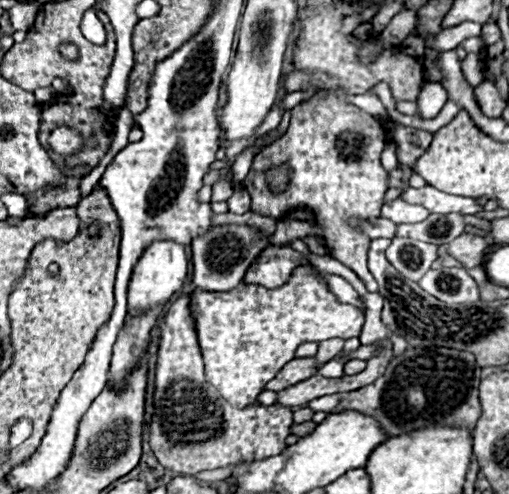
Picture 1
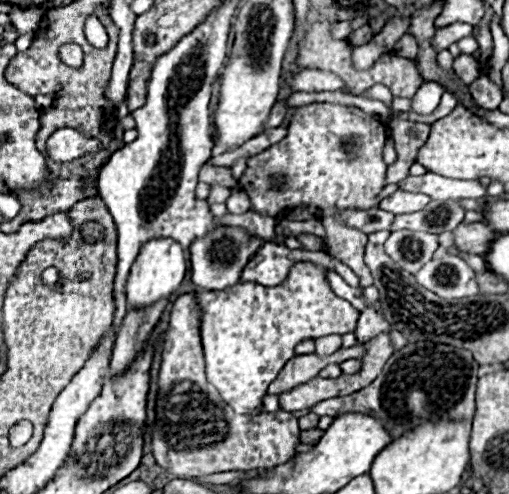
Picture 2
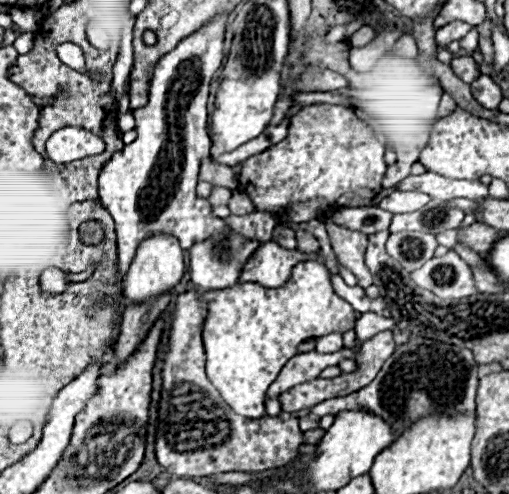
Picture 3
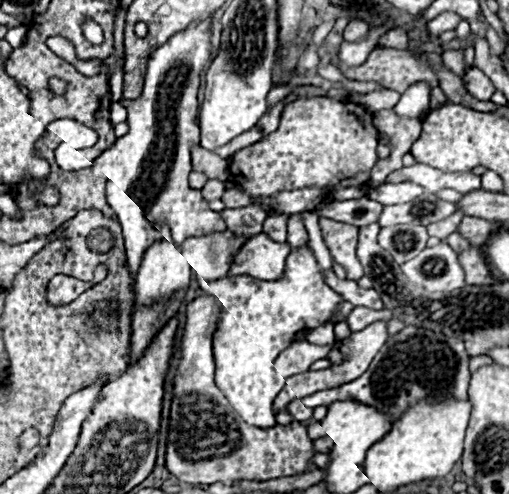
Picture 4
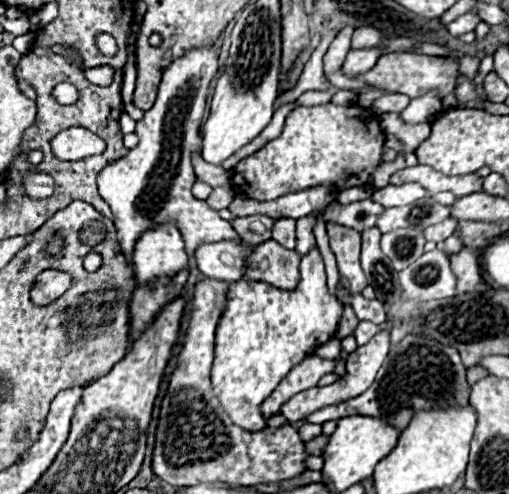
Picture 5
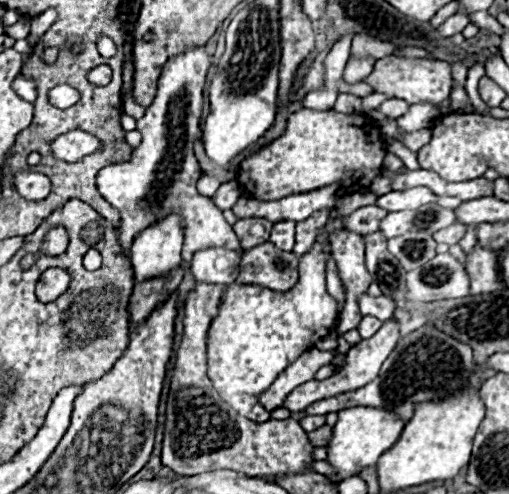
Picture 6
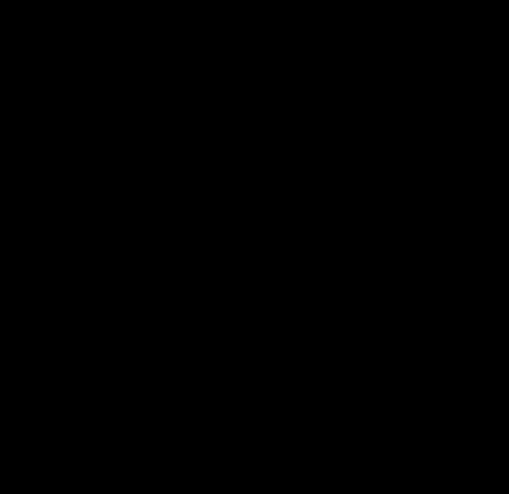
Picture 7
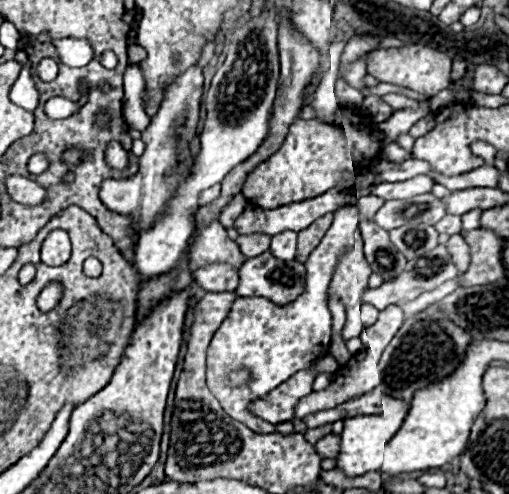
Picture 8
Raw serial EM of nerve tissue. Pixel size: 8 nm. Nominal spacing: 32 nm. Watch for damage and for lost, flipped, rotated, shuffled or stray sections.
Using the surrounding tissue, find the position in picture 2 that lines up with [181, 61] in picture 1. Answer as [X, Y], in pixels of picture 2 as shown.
[178, 54]

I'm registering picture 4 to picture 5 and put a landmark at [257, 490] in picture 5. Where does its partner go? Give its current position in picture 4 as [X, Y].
[270, 487]

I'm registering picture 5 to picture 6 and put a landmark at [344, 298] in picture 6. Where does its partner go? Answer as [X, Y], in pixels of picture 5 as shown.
[343, 302]

